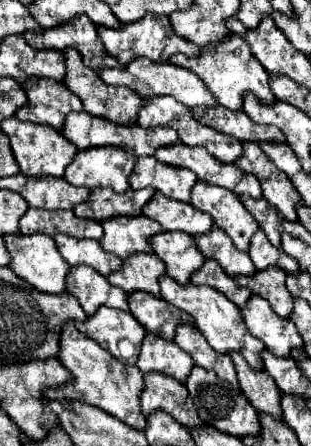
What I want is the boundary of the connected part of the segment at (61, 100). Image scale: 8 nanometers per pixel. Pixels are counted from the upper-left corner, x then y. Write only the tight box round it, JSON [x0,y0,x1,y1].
[18,79,82,129]

